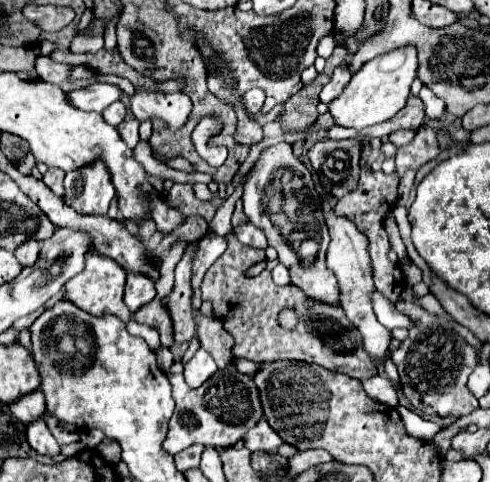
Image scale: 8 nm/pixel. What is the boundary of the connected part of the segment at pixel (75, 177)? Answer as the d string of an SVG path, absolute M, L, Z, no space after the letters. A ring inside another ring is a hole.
M100 160L68 172L64 178L64 188L66 204L76 208L80 214L106 214L110 200L116 194L108 168L104 168Z

